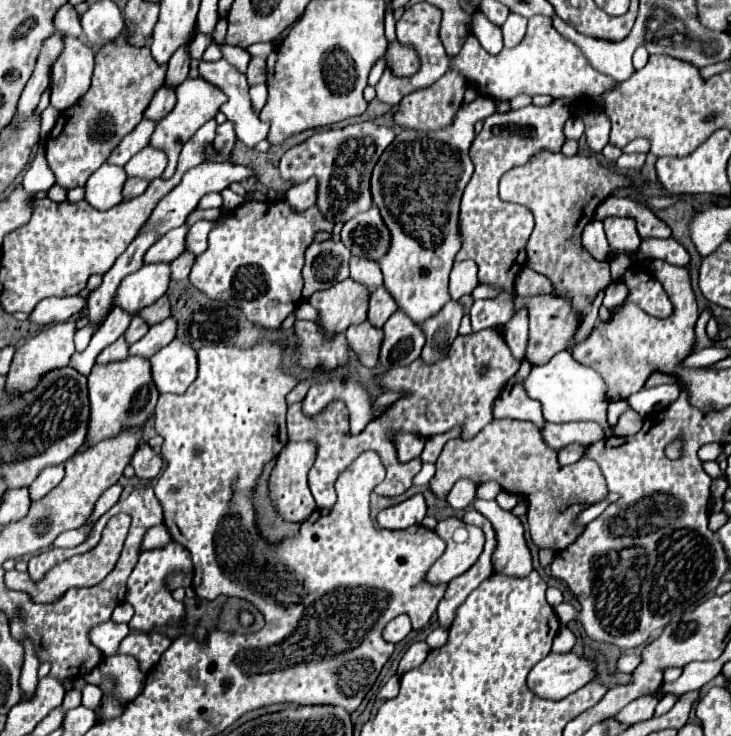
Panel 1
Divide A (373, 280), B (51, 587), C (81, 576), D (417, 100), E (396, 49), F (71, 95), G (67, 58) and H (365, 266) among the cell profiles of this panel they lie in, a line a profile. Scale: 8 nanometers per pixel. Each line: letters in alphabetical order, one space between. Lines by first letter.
A H
B C
D
E
F G

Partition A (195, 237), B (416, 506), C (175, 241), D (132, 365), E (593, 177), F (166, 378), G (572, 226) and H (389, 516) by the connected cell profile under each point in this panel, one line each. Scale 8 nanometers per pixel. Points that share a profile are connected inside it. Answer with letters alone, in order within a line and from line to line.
A
B H
C
D
E G
F

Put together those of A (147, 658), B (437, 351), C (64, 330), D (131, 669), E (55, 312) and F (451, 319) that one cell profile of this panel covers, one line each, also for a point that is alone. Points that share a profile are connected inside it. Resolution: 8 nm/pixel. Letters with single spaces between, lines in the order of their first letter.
A
B F
C
D
E

